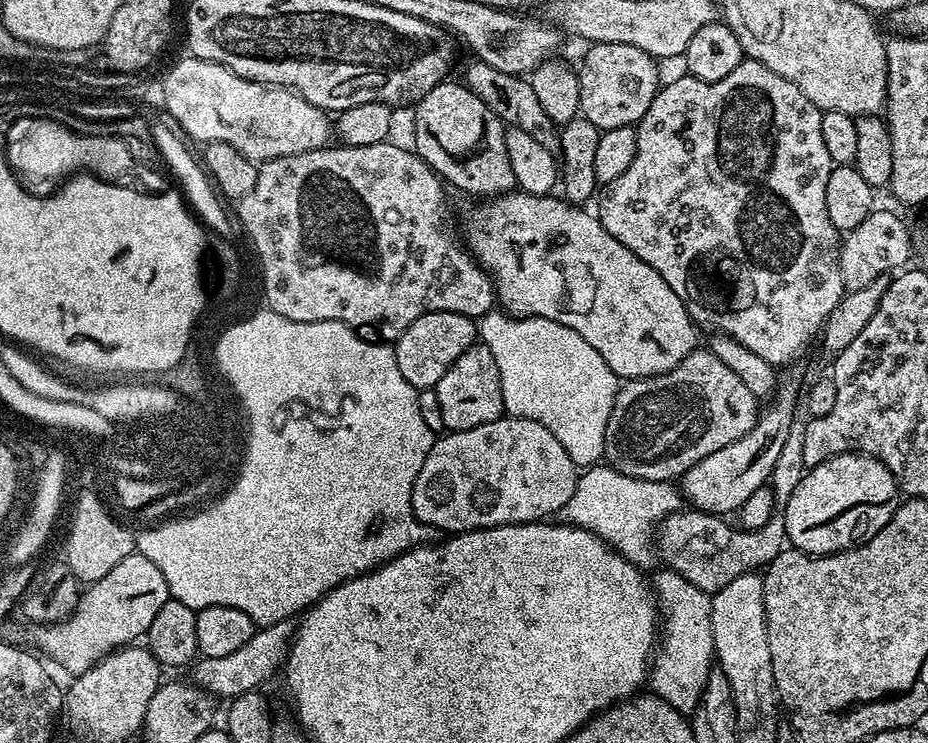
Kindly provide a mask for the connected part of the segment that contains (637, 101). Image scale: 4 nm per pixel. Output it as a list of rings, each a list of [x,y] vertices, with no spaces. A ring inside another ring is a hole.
[[[592,44],[584,56],[584,65],[579,65],[580,110],[579,115],[586,117],[598,129],[617,128],[618,126],[637,125],[646,114],[650,102],[661,87],[657,61],[646,50],[625,44]]]

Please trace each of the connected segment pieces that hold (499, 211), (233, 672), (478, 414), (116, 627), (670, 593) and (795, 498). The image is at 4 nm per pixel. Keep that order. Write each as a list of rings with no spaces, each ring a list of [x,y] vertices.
[[[519,190],[485,199],[481,204],[484,205],[472,212],[472,233],[469,234],[468,240],[466,239],[466,244],[471,251],[472,259],[491,278],[499,307],[509,316],[546,318],[582,334],[582,338],[586,338],[586,342],[590,342],[590,346],[594,346],[594,350],[598,350],[598,354],[602,354],[602,358],[606,358],[606,366],[610,366],[610,370],[614,370],[614,374],[625,381],[657,376],[663,372],[674,370],[678,366],[678,362],[682,362],[682,358],[689,356],[697,347],[696,332],[698,333],[698,328],[692,315],[686,310],[682,298],[678,298],[678,294],[674,294],[674,290],[670,290],[670,286],[666,286],[666,278],[662,278],[662,274],[658,274],[658,270],[654,270],[654,266],[646,266],[646,262],[642,262],[642,258],[638,258],[638,254],[634,254],[634,250],[626,250],[626,246],[622,246],[622,242],[618,242],[618,238],[610,235],[593,213],[591,216],[590,213],[583,212],[585,210],[583,207],[570,204],[556,194],[532,196],[529,192]]]
[[[288,620],[277,624],[261,627],[246,642],[246,646],[234,650],[234,654],[225,654],[222,658],[210,658],[209,656],[197,659],[195,683],[205,689],[213,698],[233,698],[254,691],[261,687],[263,680],[268,680],[272,675],[277,675],[278,669],[283,665],[288,655],[288,645],[292,643],[294,628]]]
[[[479,342],[467,348],[458,358],[458,362],[454,362],[454,366],[450,366],[446,374],[442,374],[434,391],[442,410],[442,422],[448,432],[474,430],[474,426],[500,419],[504,412],[502,386],[494,354],[490,354],[486,345]]]
[[[139,550],[131,552],[129,556],[122,558],[122,562],[118,562],[118,566],[114,566],[114,570],[110,570],[110,574],[106,574],[106,578],[98,578],[87,585],[81,591],[80,600],[75,608],[67,616],[37,627],[36,644],[54,663],[61,664],[66,671],[72,672],[73,677],[78,677],[87,668],[94,667],[108,653],[139,641],[136,640],[139,636],[140,639],[147,637],[150,622],[154,622],[158,610],[162,610],[162,606],[169,598],[166,578],[162,578],[162,570],[158,570],[158,566],[154,566],[154,562],[150,562],[150,558],[146,558]]]
[[[665,567],[654,579],[654,591],[658,597],[658,616],[662,621],[662,635],[658,640],[658,651],[650,664],[650,688],[655,695],[661,696],[674,710],[690,714],[702,698],[708,676],[714,670],[714,634],[712,633],[712,597],[693,583],[688,582],[680,573]]]
[[[847,452],[807,469],[803,474],[805,476],[788,496],[788,505],[783,505],[782,513],[785,516],[787,543],[811,556],[829,556],[865,544],[870,538],[874,538],[874,534],[878,534],[878,530],[882,530],[882,526],[886,526],[886,522],[892,520],[902,503],[902,493],[896,485],[894,474],[873,456]]]

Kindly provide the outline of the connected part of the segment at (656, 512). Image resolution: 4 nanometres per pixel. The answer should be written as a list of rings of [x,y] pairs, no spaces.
[[[595,464],[577,477],[574,494],[558,513],[558,518],[561,523],[591,530],[627,561],[641,570],[648,570],[654,558],[656,560],[656,529],[666,517],[681,511],[683,504],[683,495],[671,481],[630,478],[607,464]]]

